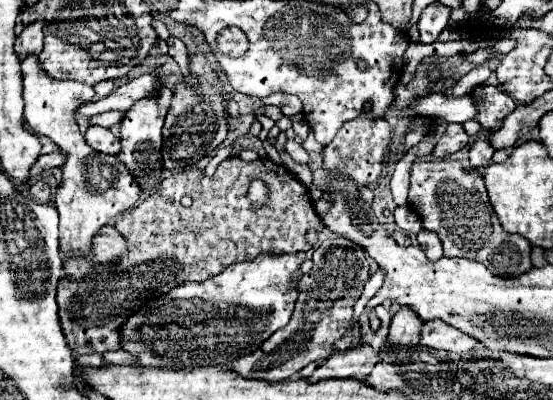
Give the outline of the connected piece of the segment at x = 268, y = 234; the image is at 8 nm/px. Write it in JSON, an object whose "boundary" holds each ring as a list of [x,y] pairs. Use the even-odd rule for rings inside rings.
{"boundary":[[[228,158],[218,164],[212,176],[196,170],[164,178],[158,190],[154,190],[142,204],[120,214],[114,222],[114,228],[128,240],[128,252],[114,262],[94,266],[82,280],[70,280],[66,274],[62,274],[58,284],[58,318],[66,342],[74,354],[104,354],[110,350],[120,350],[120,326],[124,326],[124,318],[128,318],[128,314],[132,314],[132,310],[146,300],[168,294],[168,290],[172,290],[172,286],[180,286],[180,282],[204,282],[226,270],[230,264],[254,260],[260,252],[308,252],[314,248],[306,240],[308,230],[322,232],[324,224],[312,208],[306,186],[300,184],[284,166],[274,164],[270,158],[258,158],[252,162]],[[254,180],[262,180],[268,186],[268,202],[262,206],[252,204],[246,198],[248,186]],[[182,196],[190,196],[194,200],[190,208],[180,206]]]}

